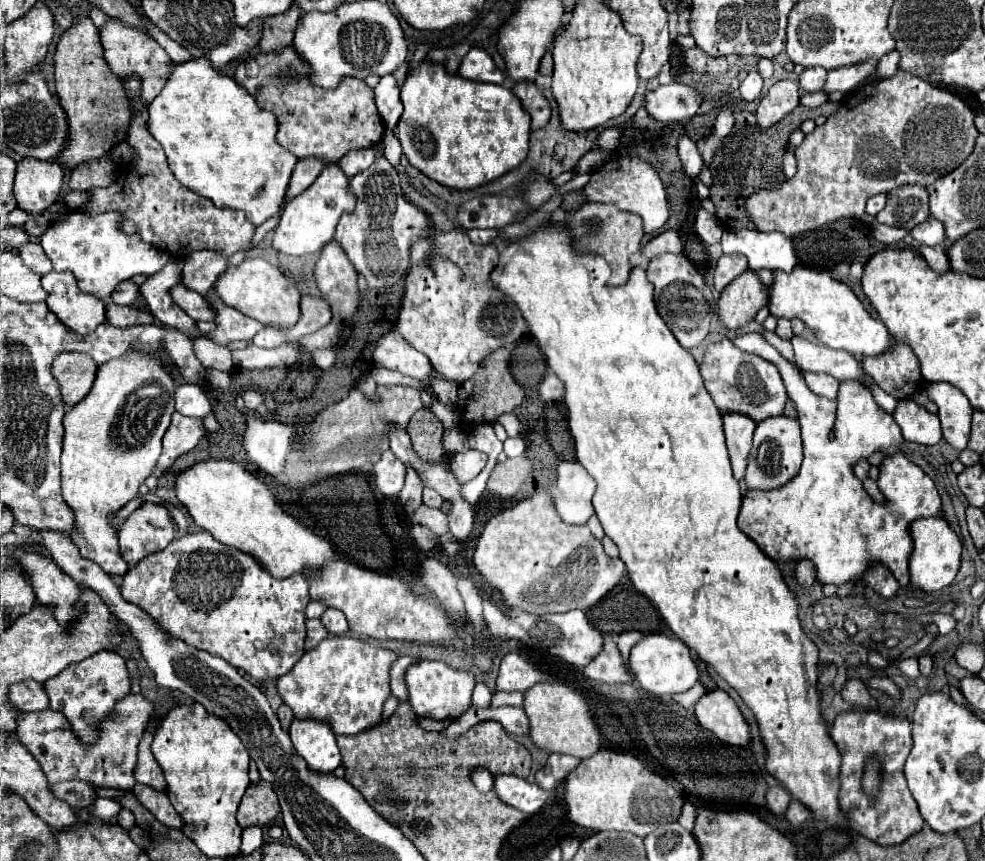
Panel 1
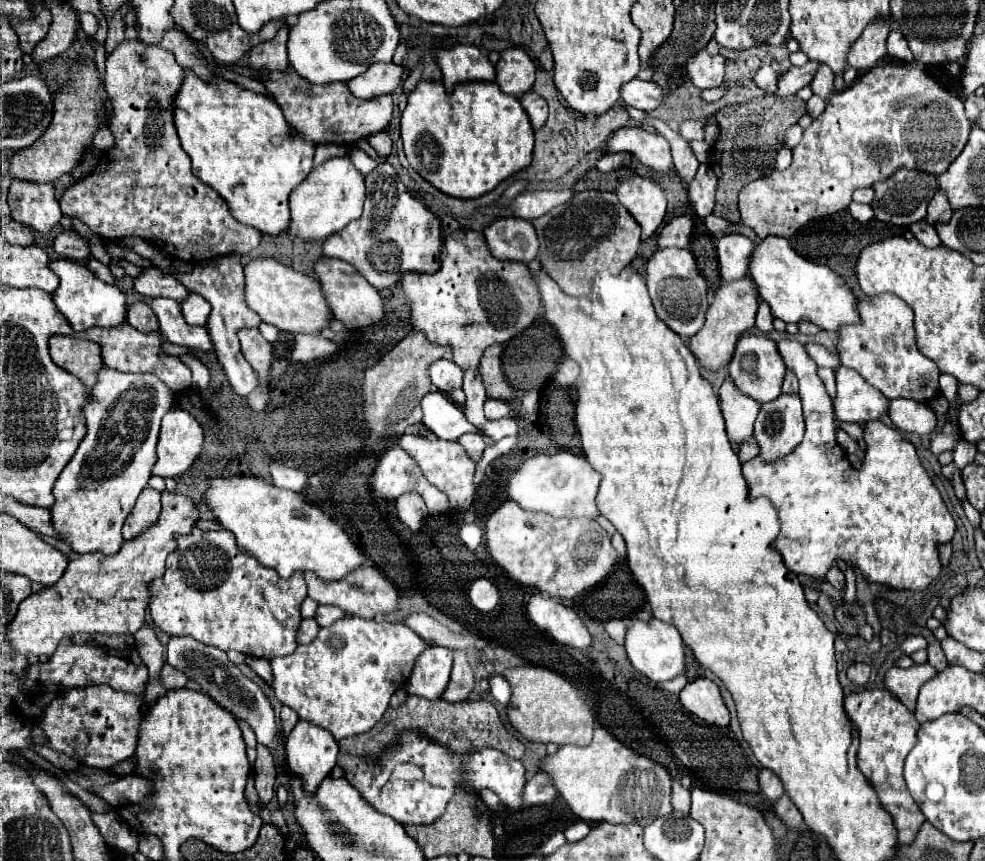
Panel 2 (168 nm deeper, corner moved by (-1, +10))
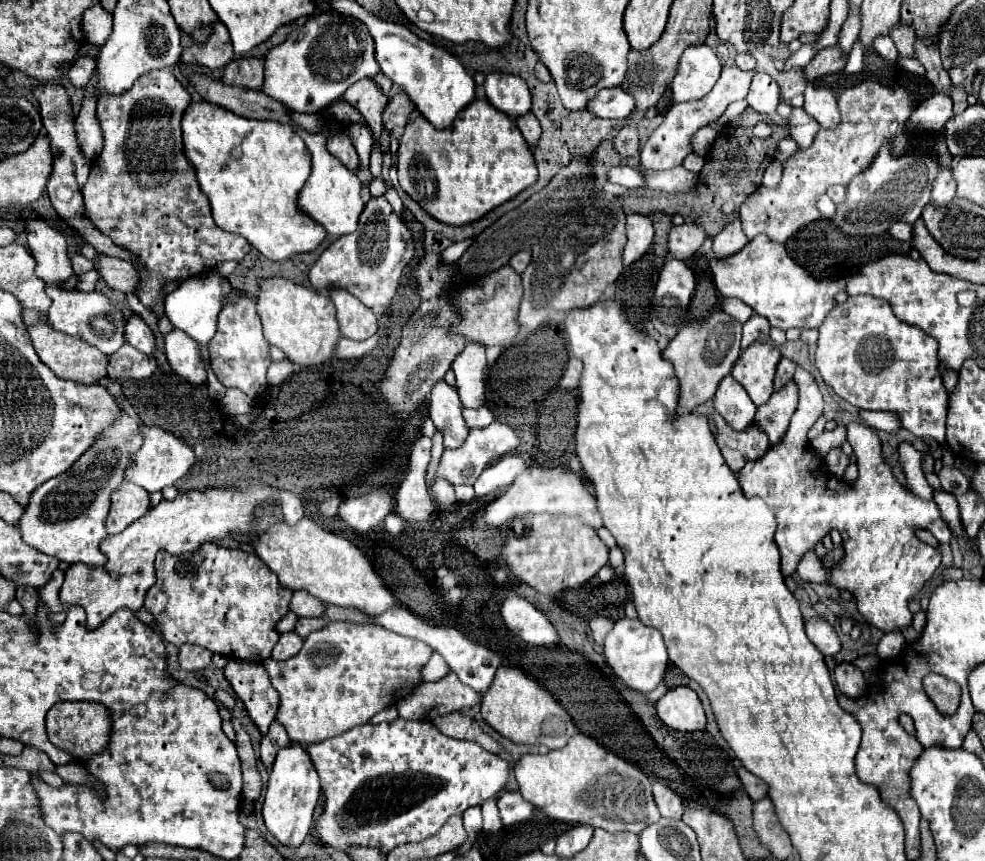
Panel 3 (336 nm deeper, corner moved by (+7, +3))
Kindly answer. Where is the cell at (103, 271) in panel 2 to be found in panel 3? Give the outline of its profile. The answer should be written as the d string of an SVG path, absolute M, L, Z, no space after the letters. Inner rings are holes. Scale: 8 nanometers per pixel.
M75 254L75 256L71 258L71 262L73 262L73 272L75 272L77 276L81 276L81 274L93 270L93 262L87 260L87 258L81 256L81 254Z

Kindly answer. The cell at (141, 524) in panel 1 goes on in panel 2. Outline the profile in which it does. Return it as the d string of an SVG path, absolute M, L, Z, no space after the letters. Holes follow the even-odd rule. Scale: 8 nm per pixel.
M145 487L123 525L123 539L131 541L139 537L143 531L147 531L157 523L159 515L161 515L161 493L151 487Z

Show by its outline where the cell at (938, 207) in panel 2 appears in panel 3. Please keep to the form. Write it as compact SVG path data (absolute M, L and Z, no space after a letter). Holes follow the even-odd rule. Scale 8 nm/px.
M941 168L939 176L935 178L935 188L931 192L931 202L947 204L949 200L955 198L955 190L957 190L957 182L953 180L951 168Z

